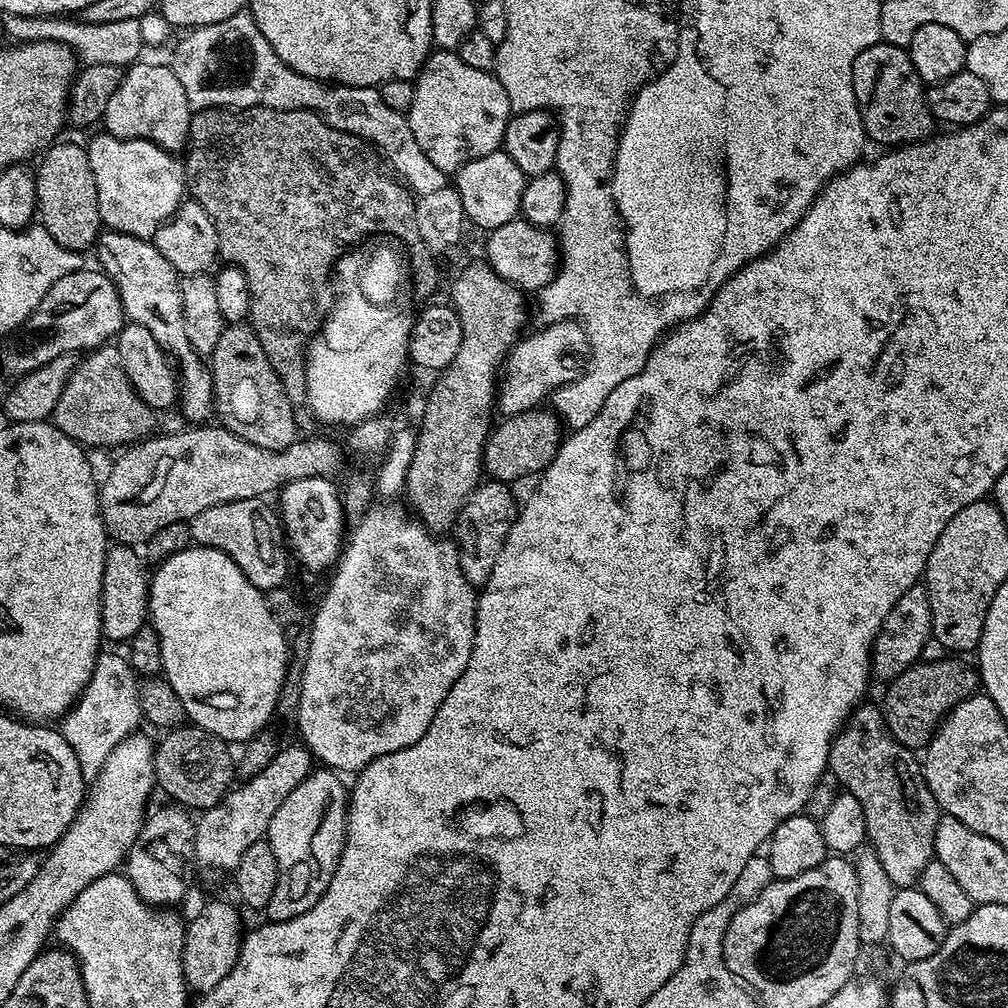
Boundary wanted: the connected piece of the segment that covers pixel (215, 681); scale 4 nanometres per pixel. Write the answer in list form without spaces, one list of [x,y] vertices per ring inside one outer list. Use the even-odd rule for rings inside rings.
[[[189,546],[186,550],[159,561],[155,568],[148,581],[148,615],[150,617],[150,627],[160,636],[162,666],[164,667],[163,679],[168,681],[169,686],[173,688],[178,698],[182,698],[184,715],[193,725],[204,728],[210,734],[216,735],[218,739],[227,742],[249,740],[254,734],[258,734],[258,730],[262,730],[262,726],[266,726],[268,720],[271,720],[272,711],[276,708],[276,703],[280,697],[290,655],[290,640],[287,635],[284,637],[285,629],[274,618],[274,614],[270,614],[270,606],[265,593],[253,586],[250,578],[246,578],[246,574],[242,574],[242,570],[238,570],[234,558],[228,556],[222,550]]]

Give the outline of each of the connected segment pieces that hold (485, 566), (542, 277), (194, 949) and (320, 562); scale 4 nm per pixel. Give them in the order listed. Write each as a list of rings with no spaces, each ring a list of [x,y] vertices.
[[[493,479],[477,484],[456,519],[454,543],[460,549],[460,565],[466,574],[466,582],[474,586],[482,586],[490,578],[490,570],[494,570],[494,562],[506,542],[506,534],[510,534],[517,518],[518,500],[516,504],[508,488],[511,487],[507,483]]]
[[[517,218],[506,222],[506,226],[498,226],[487,233],[488,241],[484,244],[486,263],[506,282],[510,282],[514,287],[520,289],[525,294],[539,293],[556,277],[556,269],[560,267],[560,250],[558,240],[547,228],[535,228],[523,218]]]
[[[220,900],[206,905],[192,921],[187,921],[184,930],[182,970],[184,981],[193,993],[203,994],[214,990],[214,986],[218,986],[218,982],[222,982],[222,978],[226,978],[226,974],[234,970],[234,962],[238,962],[241,939],[239,914]]]
[[[311,476],[310,478],[298,478],[291,480],[279,489],[280,508],[278,504],[278,515],[282,521],[282,527],[291,551],[300,559],[300,564],[308,572],[327,573],[339,561],[341,551],[346,543],[346,521],[344,518],[344,507],[340,504],[340,492],[331,479],[327,476]]]

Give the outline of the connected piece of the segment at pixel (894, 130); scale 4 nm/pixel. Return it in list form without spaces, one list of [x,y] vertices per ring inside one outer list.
[[[879,42],[863,50],[862,54],[858,55],[855,66],[855,86],[857,106],[860,108],[865,134],[871,143],[873,140],[876,144],[888,144],[884,146],[919,144],[933,135],[934,119],[925,96],[926,84],[920,80],[907,47]]]

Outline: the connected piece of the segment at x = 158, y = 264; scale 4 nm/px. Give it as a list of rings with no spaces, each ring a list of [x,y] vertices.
[[[111,230],[101,231],[100,235],[96,237],[95,252],[97,260],[95,263],[98,265],[99,271],[106,273],[114,282],[114,286],[122,298],[125,317],[131,323],[146,326],[146,330],[150,330],[150,334],[154,334],[154,342],[158,342],[158,346],[162,346],[162,350],[168,353],[174,361],[175,367],[178,369],[178,409],[180,408],[181,414],[188,419],[188,422],[207,421],[204,419],[208,415],[211,417],[214,412],[212,373],[200,353],[194,350],[194,346],[190,346],[190,338],[186,338],[186,318],[182,318],[180,273],[174,270],[174,266],[170,266],[170,262],[166,262],[166,258],[162,258],[162,254],[158,254],[152,240],[134,238],[130,234]]]

